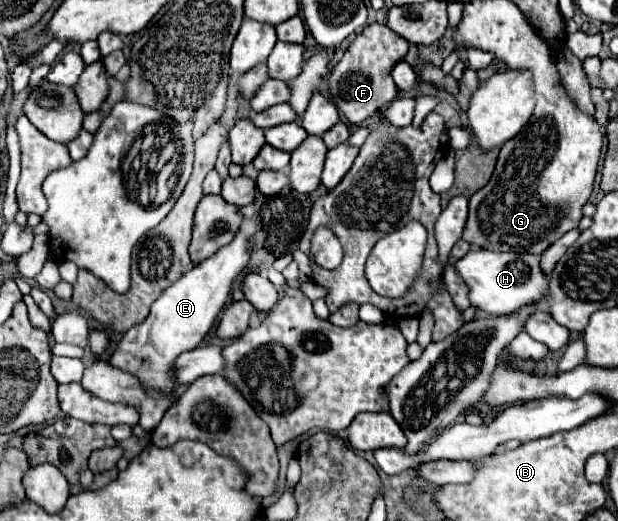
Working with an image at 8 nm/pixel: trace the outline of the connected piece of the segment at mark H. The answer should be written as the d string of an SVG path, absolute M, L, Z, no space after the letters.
M471 249L455 263L455 271L469 287L471 305L489 315L513 313L527 303L543 301L547 295L547 277L541 275L537 255L513 255L493 253L487 249Z

